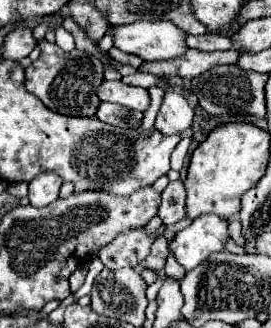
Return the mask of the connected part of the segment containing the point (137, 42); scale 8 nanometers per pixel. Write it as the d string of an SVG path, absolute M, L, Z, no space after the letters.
M135 21L131 25L113 27L113 47L121 49L123 53L131 53L141 57L143 61L163 61L175 59L187 51L185 45L185 31L179 31L171 21Z

